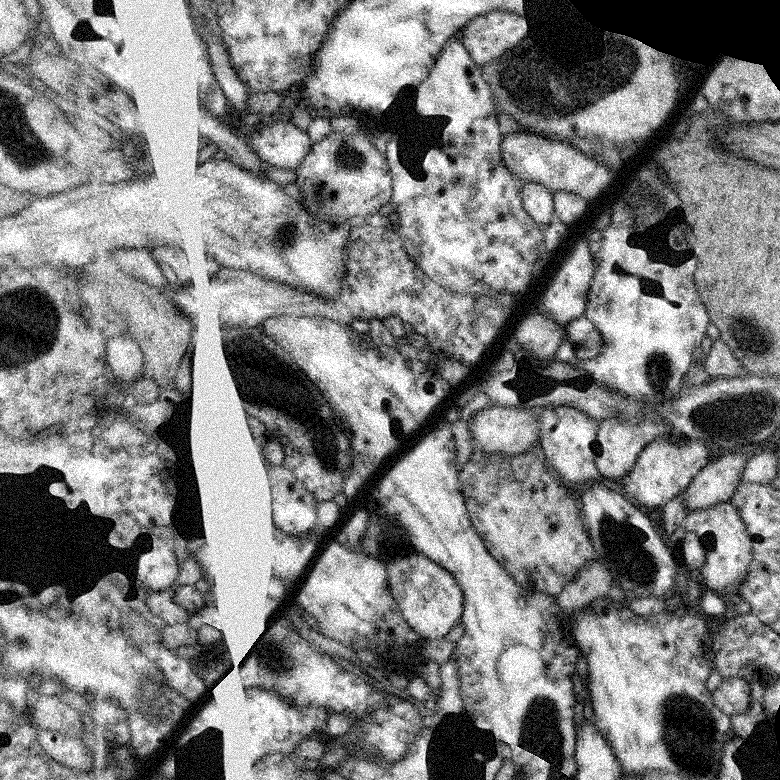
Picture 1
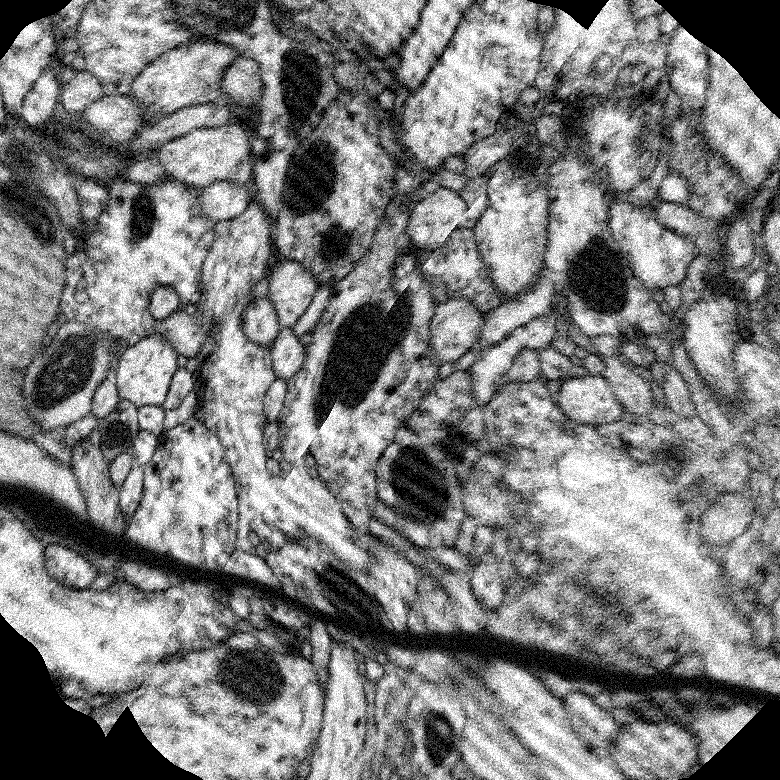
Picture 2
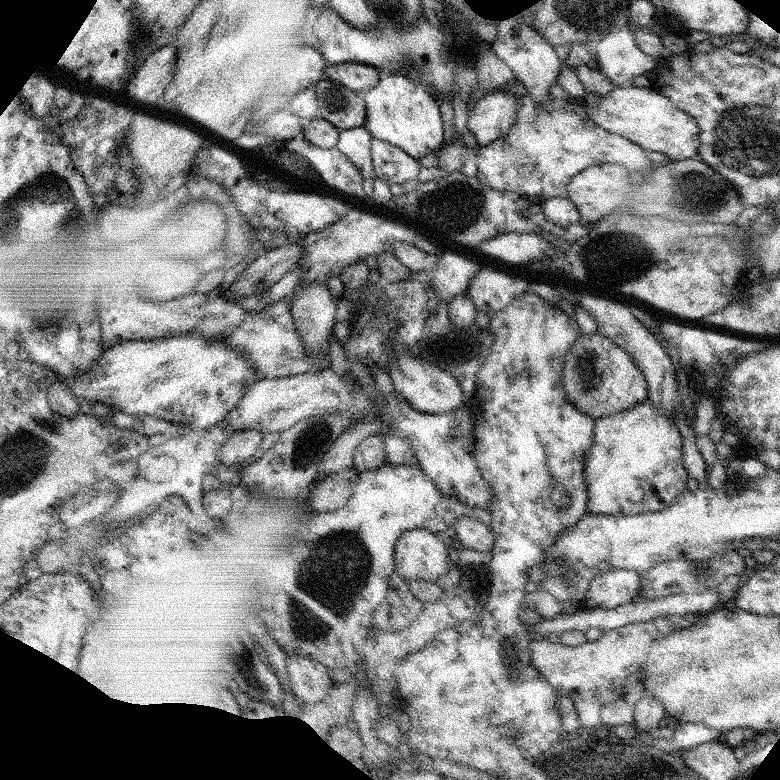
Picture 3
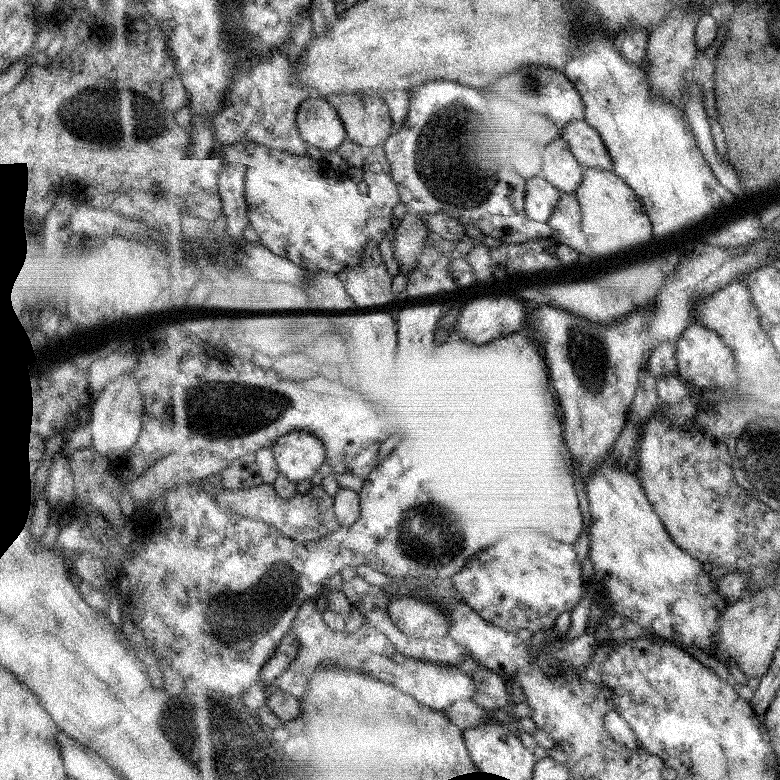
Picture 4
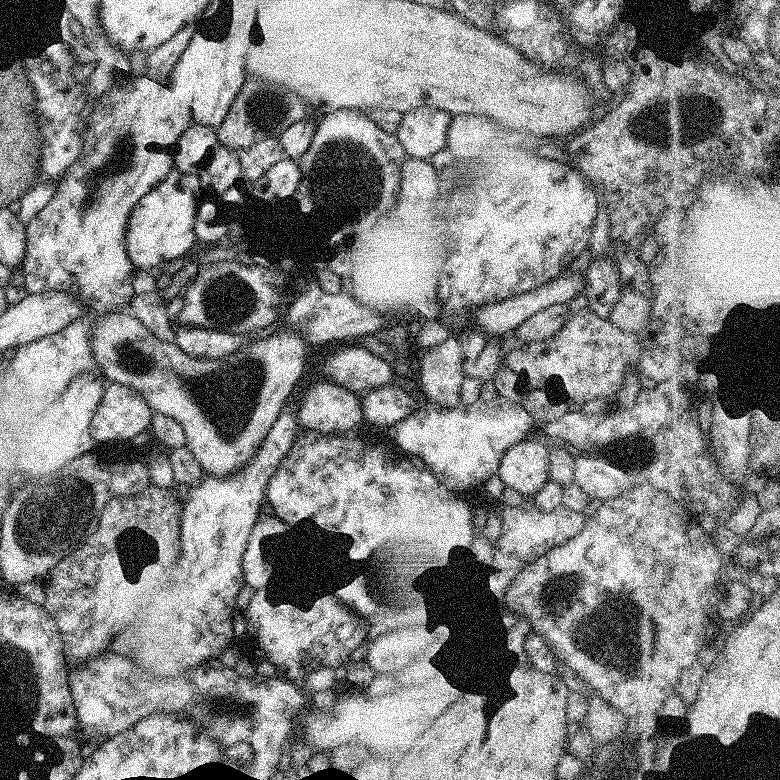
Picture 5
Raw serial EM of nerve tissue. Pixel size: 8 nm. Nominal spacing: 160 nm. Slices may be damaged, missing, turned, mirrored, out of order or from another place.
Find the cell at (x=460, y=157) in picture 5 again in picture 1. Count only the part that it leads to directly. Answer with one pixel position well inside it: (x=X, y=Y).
(x=280, y=144)

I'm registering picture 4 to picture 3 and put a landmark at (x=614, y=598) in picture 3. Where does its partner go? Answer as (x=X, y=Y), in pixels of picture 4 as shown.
(x=391, y=639)

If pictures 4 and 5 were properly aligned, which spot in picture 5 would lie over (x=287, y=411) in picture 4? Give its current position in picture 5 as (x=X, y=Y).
(x=539, y=436)

